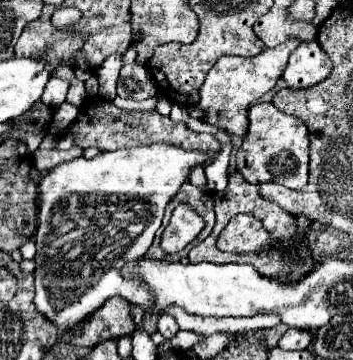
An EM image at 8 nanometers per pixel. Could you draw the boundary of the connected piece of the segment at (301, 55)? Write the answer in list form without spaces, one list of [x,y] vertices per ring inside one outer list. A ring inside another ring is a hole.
[[[317,41],[301,43],[289,57],[283,79],[291,89],[305,89],[321,83],[333,71],[333,61]]]

